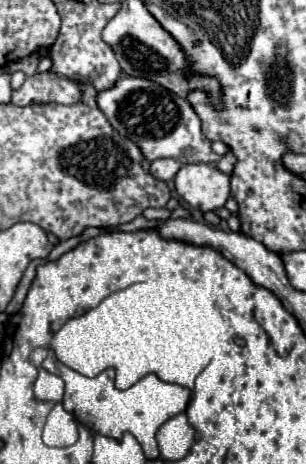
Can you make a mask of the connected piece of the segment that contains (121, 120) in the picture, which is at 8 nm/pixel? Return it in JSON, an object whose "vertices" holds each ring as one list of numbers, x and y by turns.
{"vertices":[[124,74,116,82,116,86,98,92,96,102,112,128,120,136,136,142,136,146,140,146,140,152,148,160,174,158,182,166,198,162,216,164,220,160,220,156,212,152,210,140,202,134,200,118,194,114,188,100,172,94,170,90,164,90,164,86,160,86,158,82,148,82,148,78,136,76,128,78]]}

